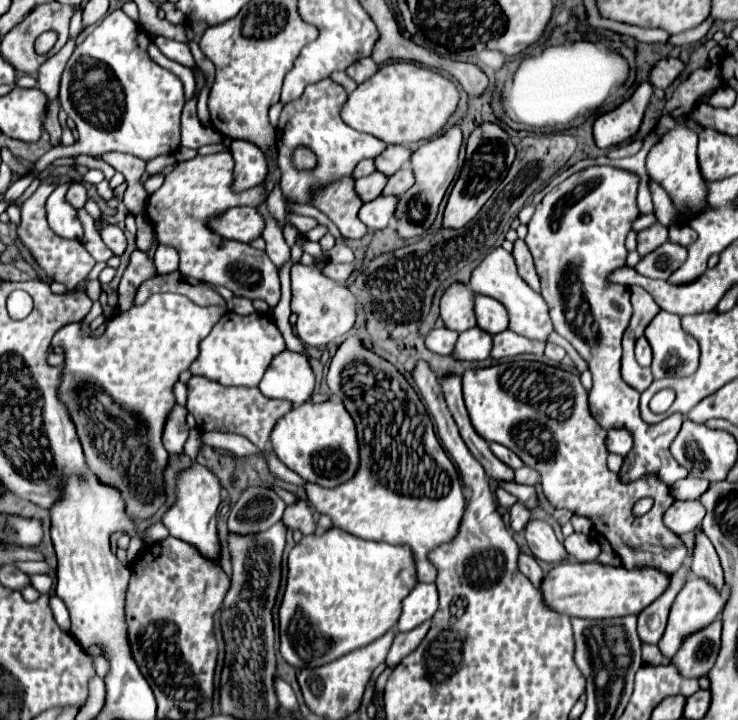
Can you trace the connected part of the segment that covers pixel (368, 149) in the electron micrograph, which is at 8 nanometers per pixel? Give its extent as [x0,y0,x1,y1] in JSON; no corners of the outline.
[276,79,386,205]

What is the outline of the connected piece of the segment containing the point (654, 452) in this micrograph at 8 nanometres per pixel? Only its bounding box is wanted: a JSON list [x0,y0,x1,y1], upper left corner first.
[526,165,688,486]

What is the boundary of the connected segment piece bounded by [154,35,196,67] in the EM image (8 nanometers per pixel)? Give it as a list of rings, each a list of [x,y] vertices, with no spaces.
[[[162,35],[154,37],[154,43],[158,45],[158,49],[168,57],[168,59],[174,59],[186,67],[194,67],[194,57],[190,53],[190,47],[186,43],[180,43],[180,41],[172,41],[172,39],[166,39]]]

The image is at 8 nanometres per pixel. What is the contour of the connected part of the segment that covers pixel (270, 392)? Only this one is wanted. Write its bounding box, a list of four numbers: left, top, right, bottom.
[258,349,314,405]

